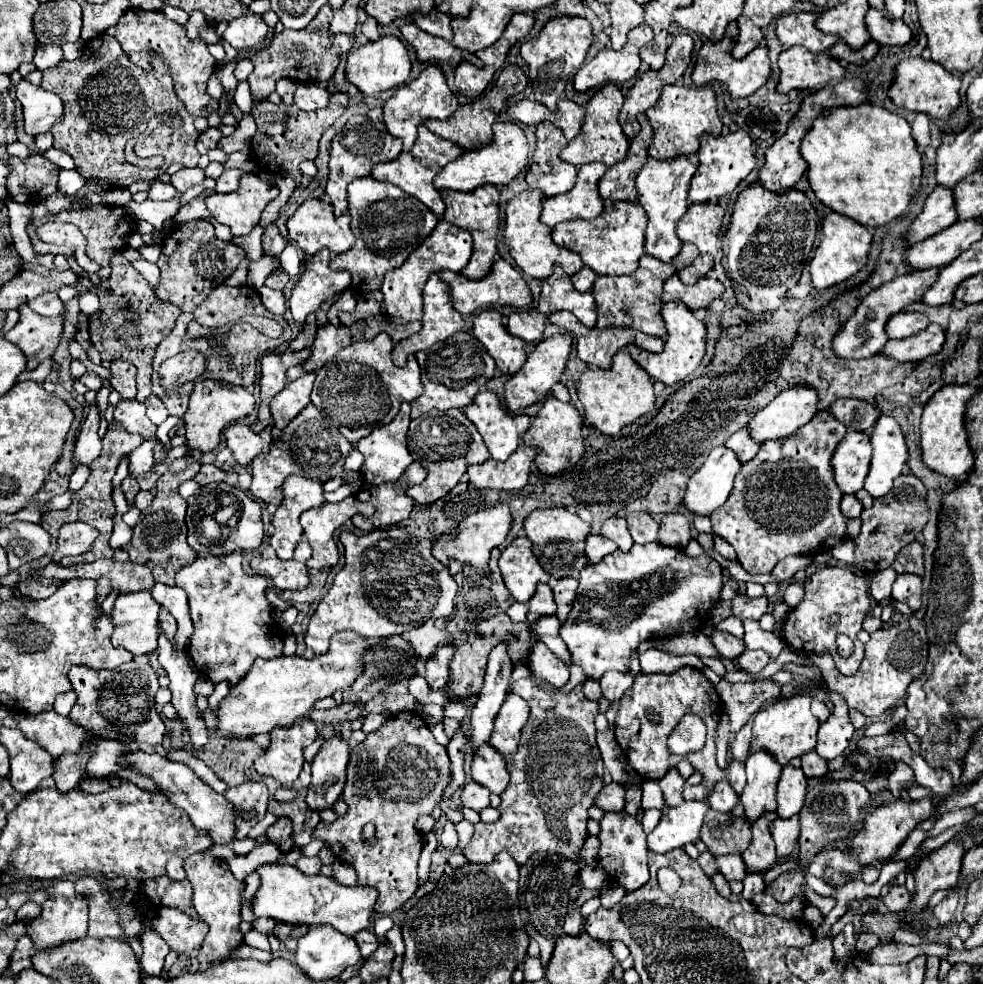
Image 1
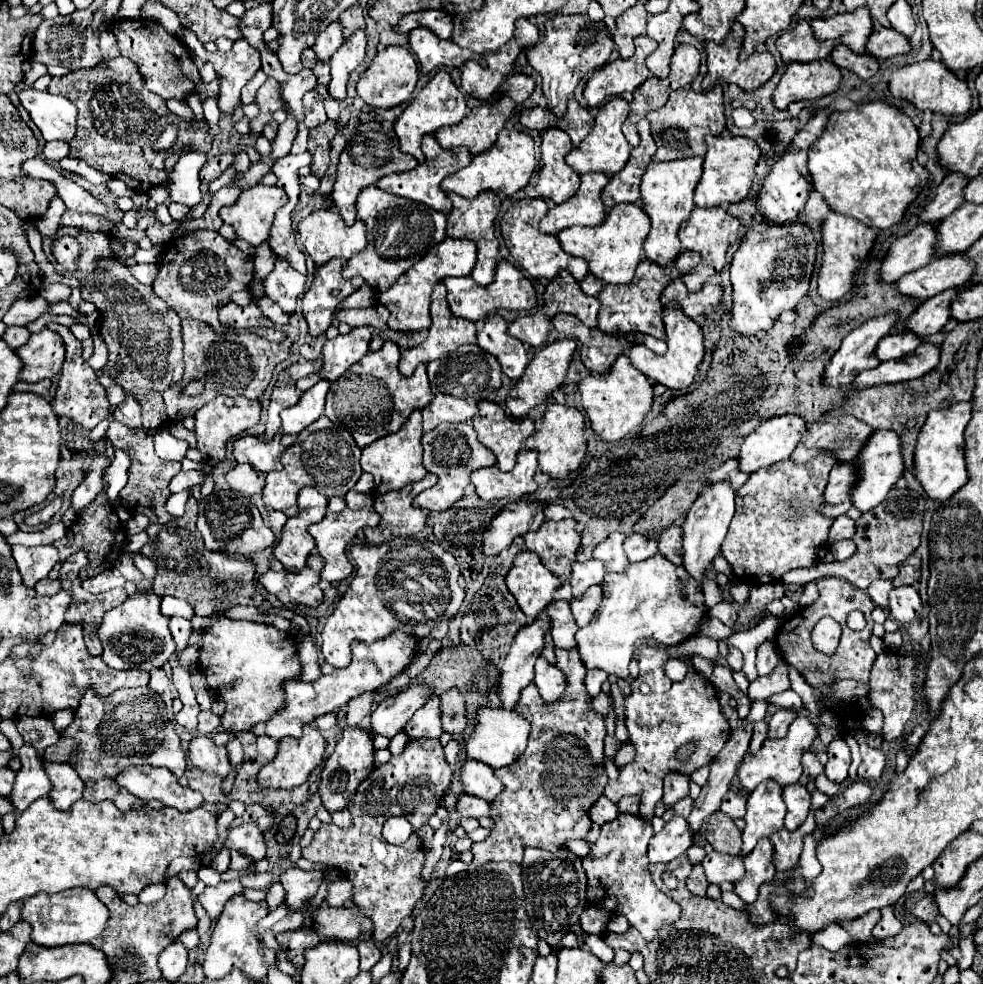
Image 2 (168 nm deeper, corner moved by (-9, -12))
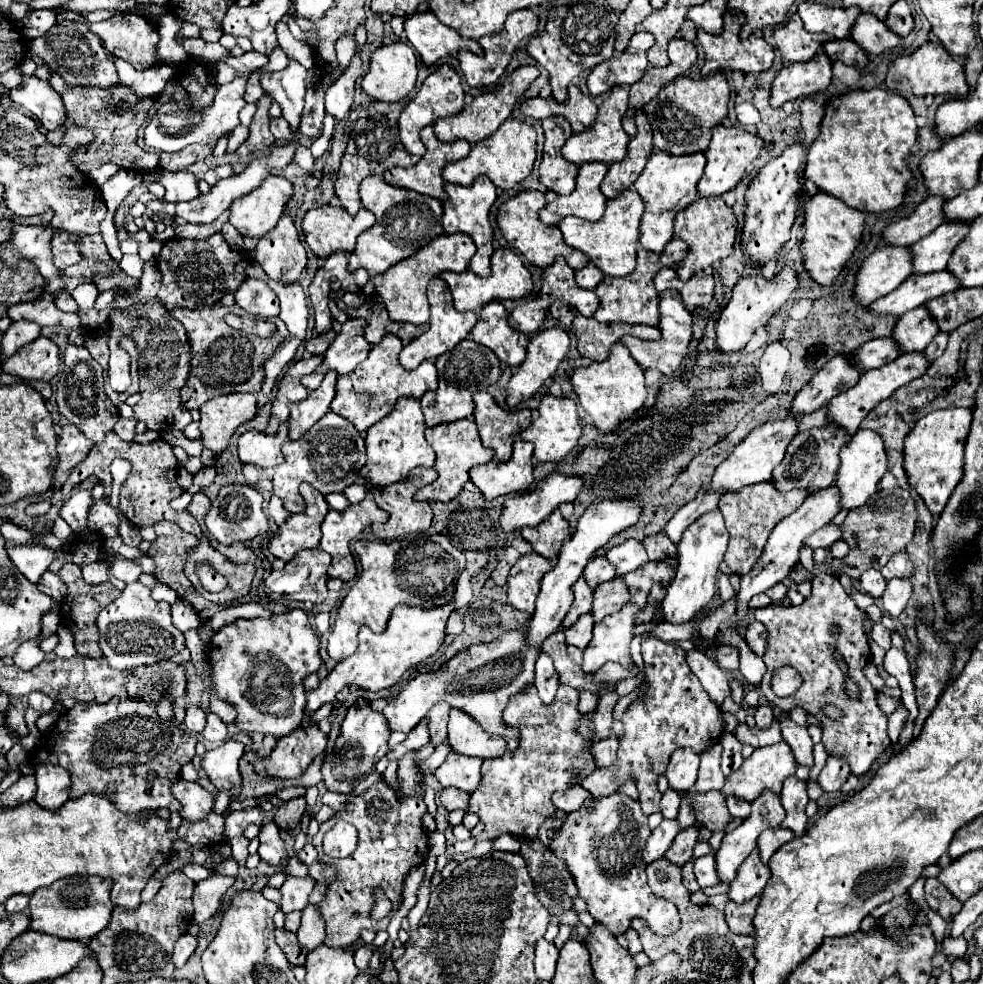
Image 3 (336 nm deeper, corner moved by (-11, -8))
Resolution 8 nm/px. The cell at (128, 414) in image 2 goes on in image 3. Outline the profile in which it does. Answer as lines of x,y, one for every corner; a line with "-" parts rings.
119,416
119,420
117,420
113,430
115,430
115,434
119,438
123,438
125,442
131,442
135,438
135,424
137,424
135,418
123,418
123,416

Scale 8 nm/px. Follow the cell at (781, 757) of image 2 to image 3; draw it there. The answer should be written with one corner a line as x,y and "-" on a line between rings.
787,742
755,748
755,752
743,760
741,768
727,778
721,792
751,802
765,788
781,792
783,780
793,776
795,770
797,762

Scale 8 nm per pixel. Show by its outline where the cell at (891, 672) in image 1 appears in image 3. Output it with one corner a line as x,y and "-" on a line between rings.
899,702
897,704
897,710
889,716
889,738
891,738
891,742
895,744
897,742
897,738
899,738
899,734
901,734
901,730
905,728
905,722
907,722
907,708

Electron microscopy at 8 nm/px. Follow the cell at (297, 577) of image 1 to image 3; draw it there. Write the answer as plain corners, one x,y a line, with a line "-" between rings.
321,548
301,550
283,570
273,570
265,580
265,594
271,600
297,600
319,604
327,598
327,566
331,556

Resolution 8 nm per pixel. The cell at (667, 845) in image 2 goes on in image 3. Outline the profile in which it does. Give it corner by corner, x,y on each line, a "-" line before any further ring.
663,820
649,836
645,850
643,850
643,860
649,864
661,856
665,856
665,852
669,850
671,842
675,840
675,836
679,834
679,824
675,820

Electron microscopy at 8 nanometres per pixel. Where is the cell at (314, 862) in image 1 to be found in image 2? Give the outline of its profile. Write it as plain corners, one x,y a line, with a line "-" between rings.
289,868
281,874
279,882
285,888
285,902
289,904
289,908
301,910
307,900
311,900
317,894
319,884
323,882
323,874
319,870
299,870
299,868

